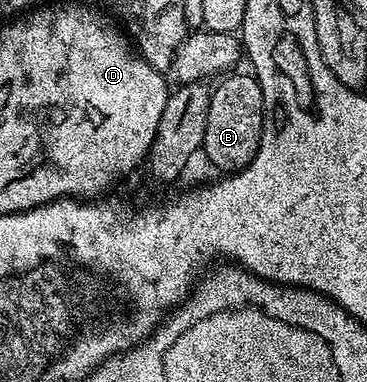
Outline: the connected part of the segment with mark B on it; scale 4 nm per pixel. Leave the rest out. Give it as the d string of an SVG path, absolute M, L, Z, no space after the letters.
M231 72L214 83L210 91L208 116L205 119L205 134L202 153L216 166L219 172L243 170L257 156L263 131L263 93L254 73Z

